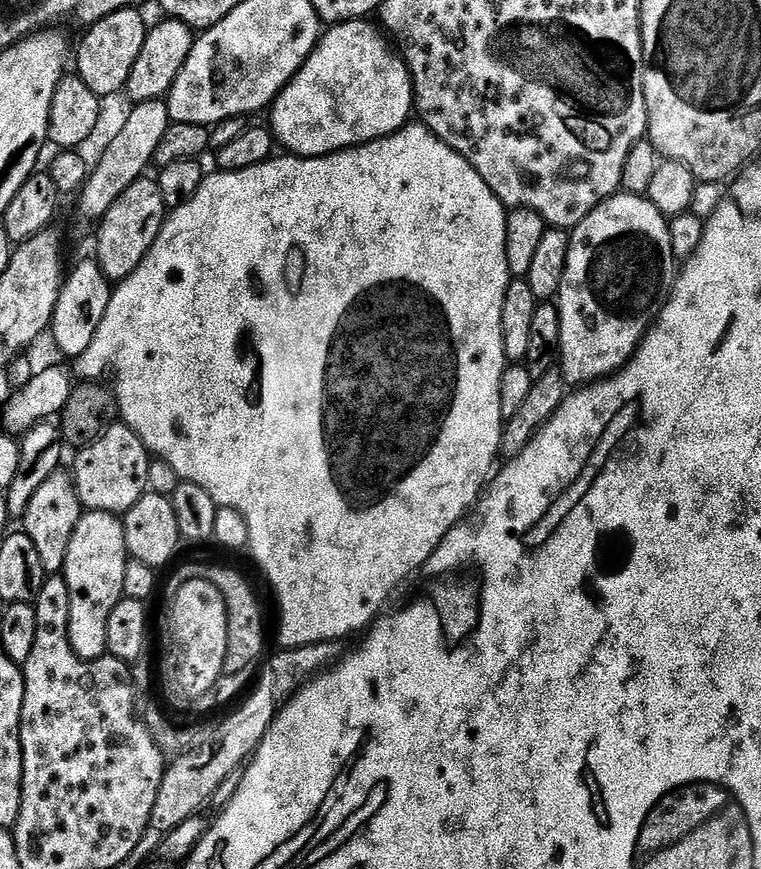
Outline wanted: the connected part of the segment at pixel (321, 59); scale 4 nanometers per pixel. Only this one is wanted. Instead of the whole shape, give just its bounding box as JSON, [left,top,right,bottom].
[270,18,414,156]

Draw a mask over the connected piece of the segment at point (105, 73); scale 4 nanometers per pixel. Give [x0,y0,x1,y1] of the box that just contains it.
[75,8,149,98]

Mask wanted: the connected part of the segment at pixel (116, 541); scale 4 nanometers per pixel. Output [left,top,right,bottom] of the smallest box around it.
[62,511,130,644]

